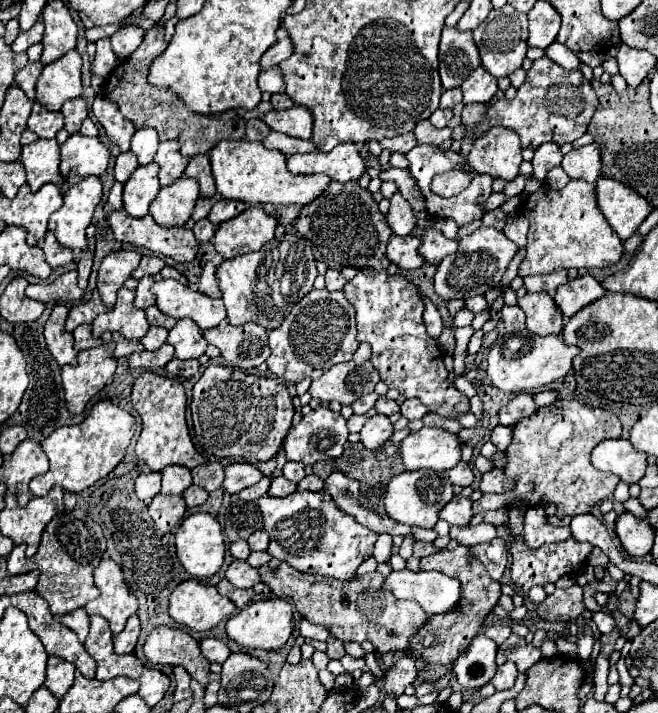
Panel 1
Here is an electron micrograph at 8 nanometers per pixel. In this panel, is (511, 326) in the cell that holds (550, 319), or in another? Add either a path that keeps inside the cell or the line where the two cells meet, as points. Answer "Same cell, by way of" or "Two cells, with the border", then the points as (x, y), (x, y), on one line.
Two cells, with the border (517, 304), (524, 310), (524, 313), (526, 314), (526, 330)

